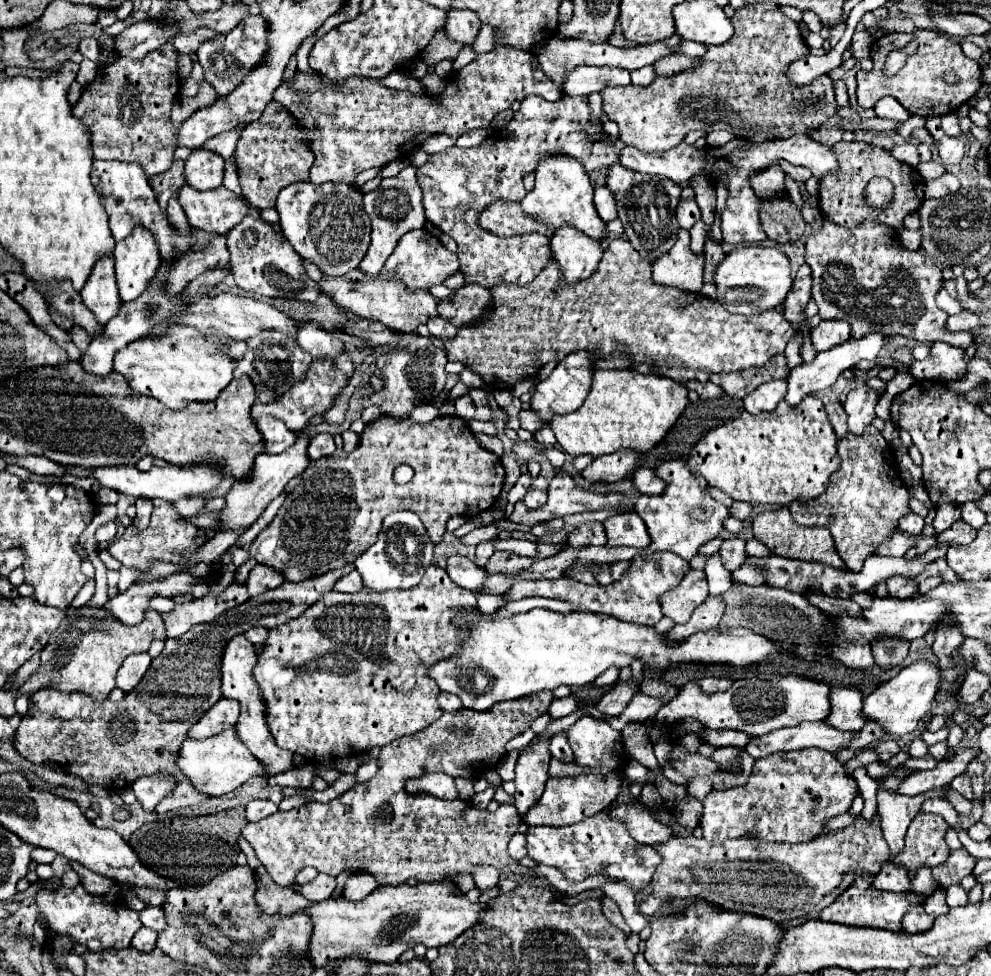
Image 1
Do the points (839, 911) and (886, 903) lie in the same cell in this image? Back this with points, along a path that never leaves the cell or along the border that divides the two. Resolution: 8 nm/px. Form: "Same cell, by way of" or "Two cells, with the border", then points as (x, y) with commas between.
Same cell, by way of (864, 908)

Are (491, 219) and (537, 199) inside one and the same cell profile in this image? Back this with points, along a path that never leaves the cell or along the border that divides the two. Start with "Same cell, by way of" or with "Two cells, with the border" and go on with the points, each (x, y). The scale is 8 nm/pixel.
Two cells, with the border (520, 203), (521, 211), (526, 216), (529, 216), (529, 219), (541, 223), (543, 227), (548, 227), (549, 231), (553, 233)

